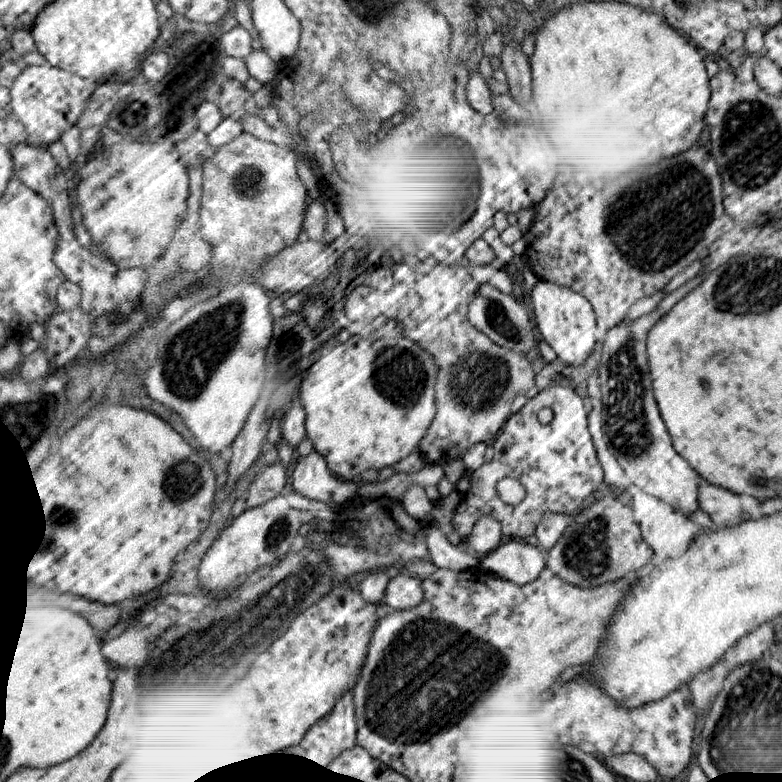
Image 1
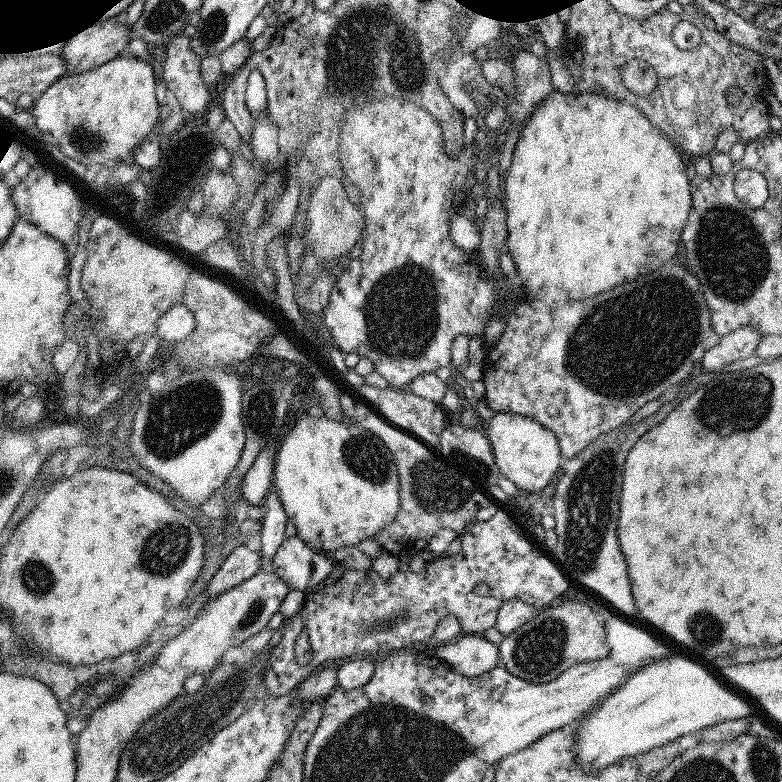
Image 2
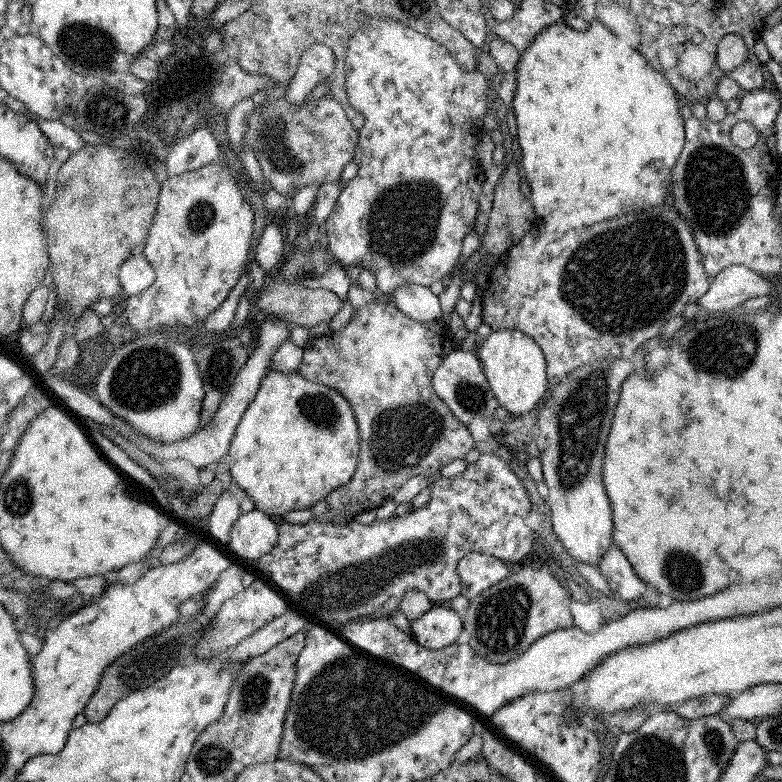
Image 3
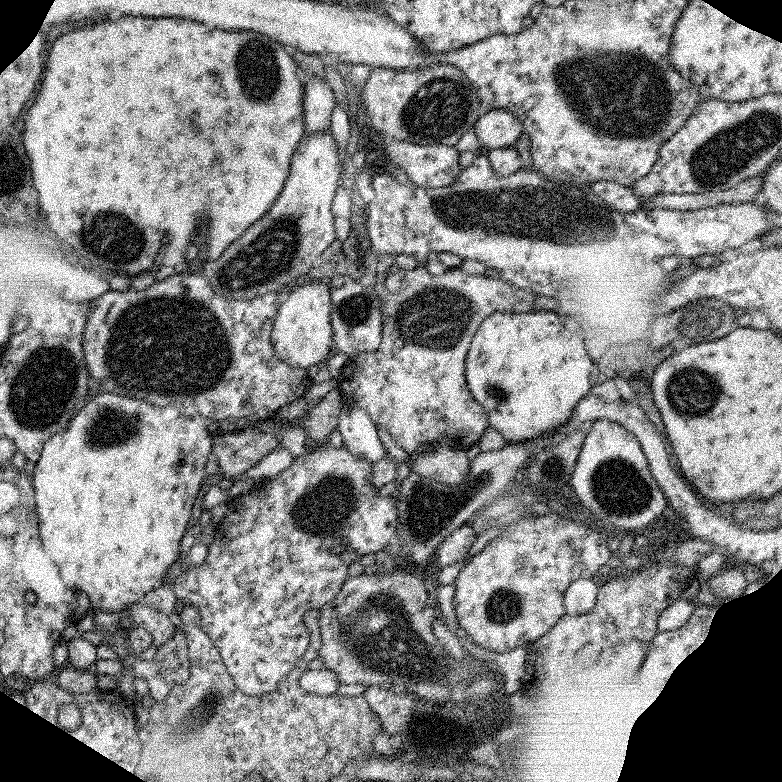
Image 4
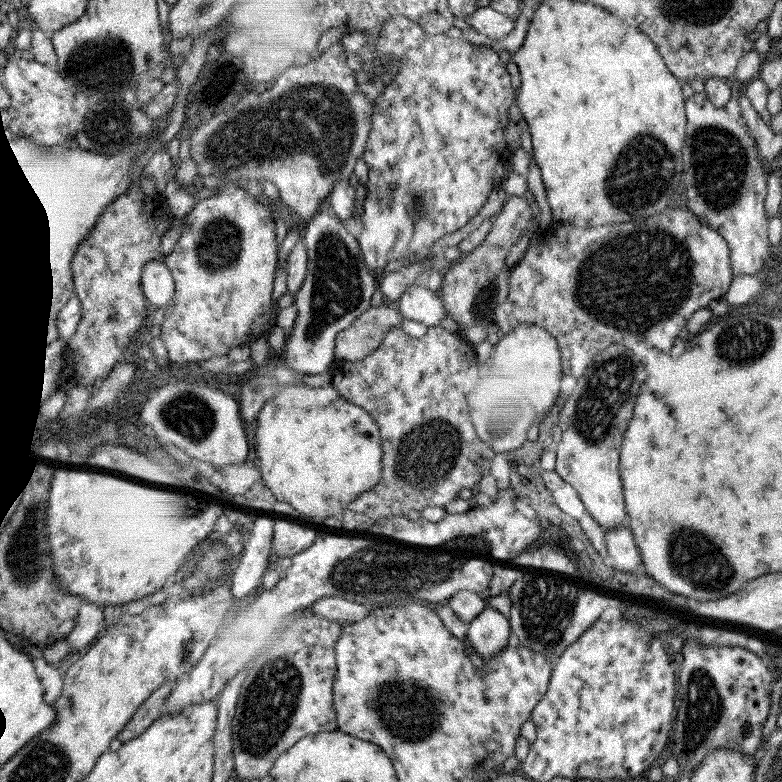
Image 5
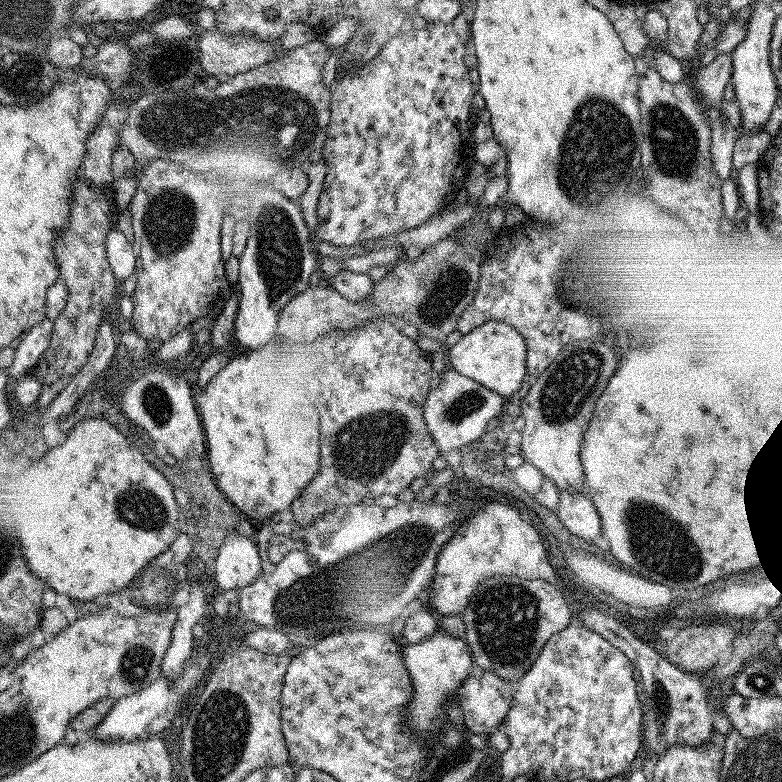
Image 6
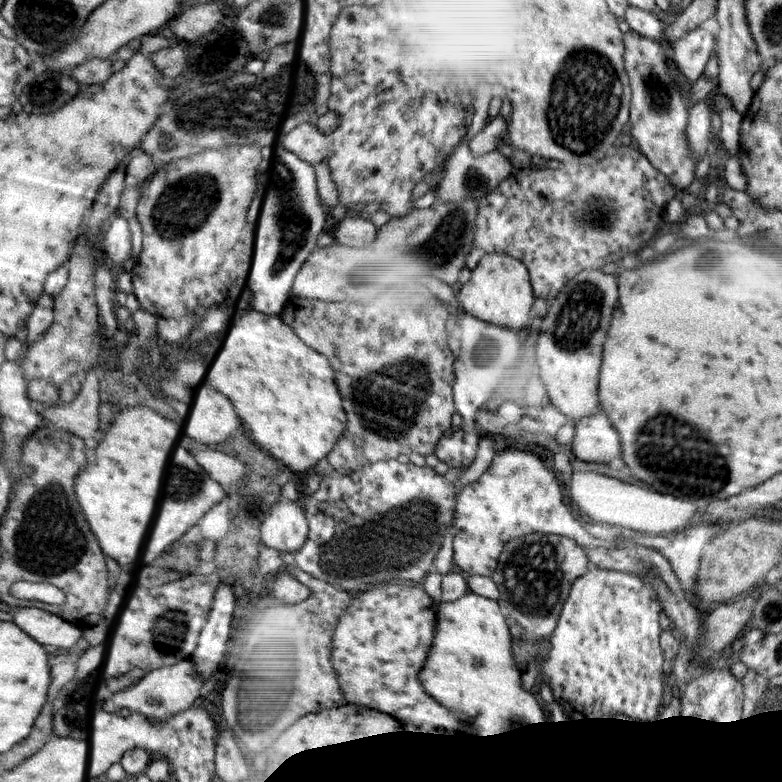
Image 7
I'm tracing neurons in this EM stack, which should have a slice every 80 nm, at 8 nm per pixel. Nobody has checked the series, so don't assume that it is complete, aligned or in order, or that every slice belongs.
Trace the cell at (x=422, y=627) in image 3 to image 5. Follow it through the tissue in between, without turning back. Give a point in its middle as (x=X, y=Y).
(x=488, y=635)

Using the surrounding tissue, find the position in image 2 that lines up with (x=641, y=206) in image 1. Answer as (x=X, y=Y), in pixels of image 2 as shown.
(x=616, y=329)

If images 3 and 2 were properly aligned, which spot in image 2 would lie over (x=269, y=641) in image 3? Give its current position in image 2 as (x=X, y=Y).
(x=287, y=713)

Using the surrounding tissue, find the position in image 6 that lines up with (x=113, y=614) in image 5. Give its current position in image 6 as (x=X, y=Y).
(x=69, y=609)

